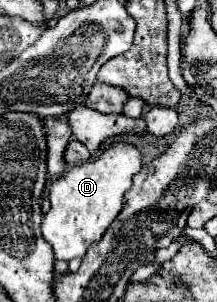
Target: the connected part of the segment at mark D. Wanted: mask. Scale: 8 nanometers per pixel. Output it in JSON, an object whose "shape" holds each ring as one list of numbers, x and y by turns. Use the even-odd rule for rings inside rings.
{"shape":[[129,143,109,145,99,159,89,163,69,167,57,181,51,183,49,201,51,209,43,217,41,231,47,243,55,251,55,259,71,261,73,257,83,257,91,243,97,243,105,229,113,223,123,207,123,195,131,187,131,177,141,171,143,153]]}

